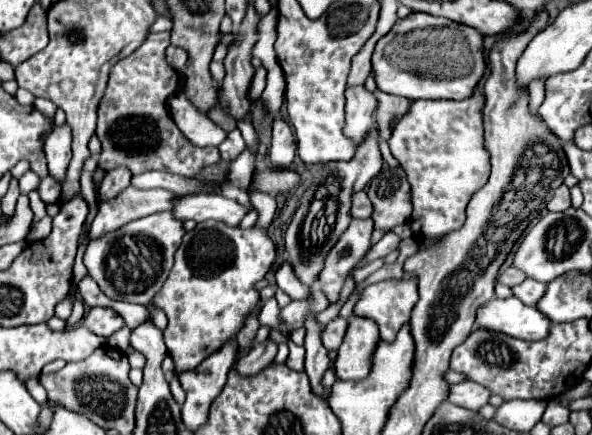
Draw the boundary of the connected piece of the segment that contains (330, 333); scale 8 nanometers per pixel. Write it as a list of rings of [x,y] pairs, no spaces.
[[[335,318],[333,322],[329,322],[323,330],[323,346],[327,350],[337,350],[343,342],[345,330],[347,330],[347,320],[345,318]]]

